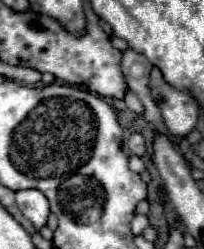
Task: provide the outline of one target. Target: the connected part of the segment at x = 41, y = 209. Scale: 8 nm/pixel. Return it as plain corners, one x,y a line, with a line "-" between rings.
36,189
18,191
16,203
18,203
20,211
24,213
24,217
30,219
36,229
42,229
46,225
46,219
50,215
50,205
48,205
48,199
44,197
44,193
40,193

